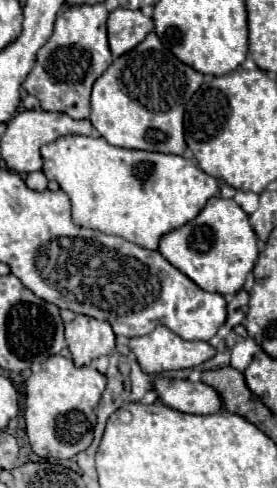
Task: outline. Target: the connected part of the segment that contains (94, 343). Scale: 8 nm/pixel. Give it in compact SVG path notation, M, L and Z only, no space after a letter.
M81 314L65 324L65 340L77 366L91 364L95 358L115 350L115 334L109 324Z

